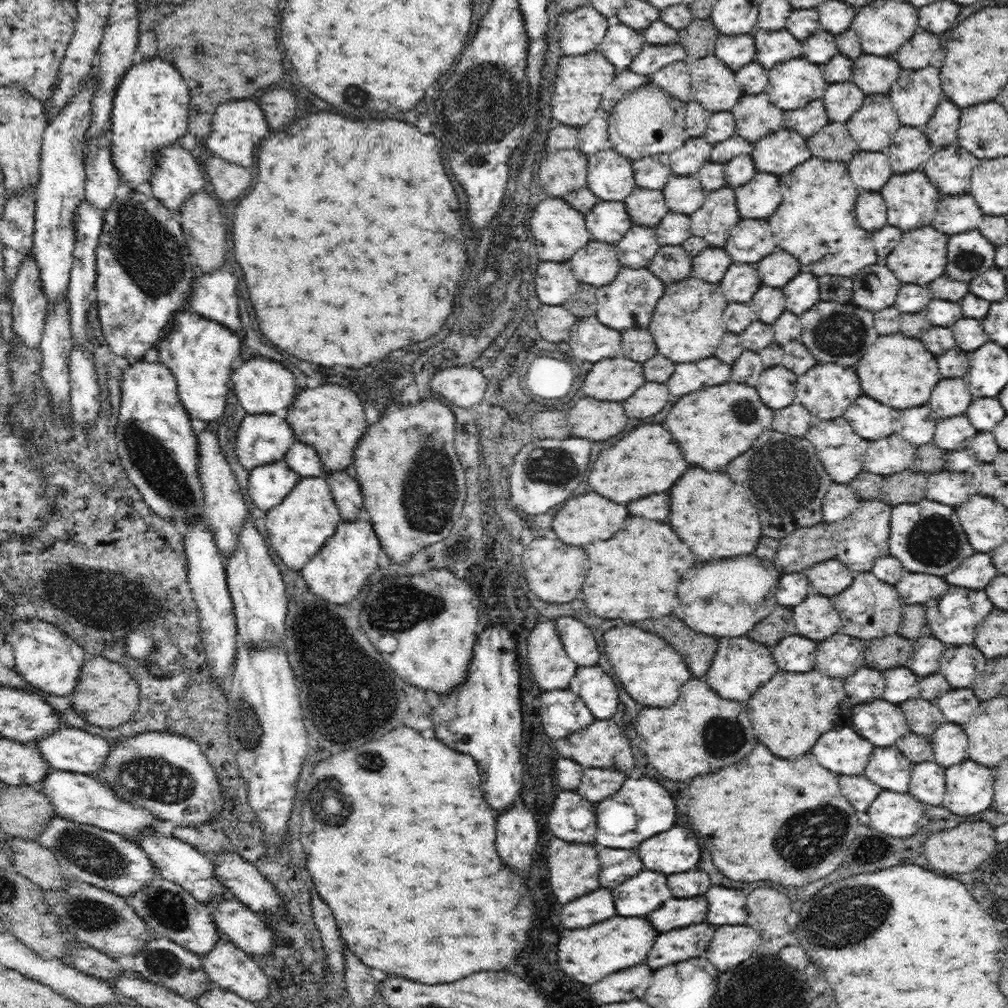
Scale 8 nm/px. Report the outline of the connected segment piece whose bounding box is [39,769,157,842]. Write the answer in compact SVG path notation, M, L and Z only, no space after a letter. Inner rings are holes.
M50 770L39 788L47 794L55 814L68 820L85 825L93 825L102 830L118 833L124 838L137 842L144 830L153 830L157 818L143 806L134 806L118 798L114 791L106 786L96 774L73 773L65 770Z

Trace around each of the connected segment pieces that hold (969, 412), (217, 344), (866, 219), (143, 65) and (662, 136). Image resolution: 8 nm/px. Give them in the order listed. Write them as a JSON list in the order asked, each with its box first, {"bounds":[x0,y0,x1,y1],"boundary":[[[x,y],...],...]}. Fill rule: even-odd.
[{"bounds":[964,397,1007,433],"boundary":[[[973,397],[964,414],[979,433],[985,433],[990,432],[1007,415],[1007,412],[999,397]]]},{"bounds":[158,307,240,422],"boundary":[[[186,307],[186,312],[178,312],[172,324],[170,334],[160,342],[158,346],[159,361],[165,364],[177,380],[177,391],[184,408],[191,418],[198,418],[204,422],[216,422],[222,418],[226,408],[226,394],[229,391],[229,378],[232,368],[240,360],[240,338],[236,332],[228,330],[227,326],[214,322],[198,313],[194,313]]]},{"bounds":[856,192,887,230],"boundary":[[[862,192],[856,202],[858,224],[866,230],[880,230],[887,224],[887,205],[880,192]]]},{"bounds":[110,58,190,190],"boundary":[[[163,58],[137,59],[124,74],[112,100],[110,139],[112,160],[130,190],[148,185],[156,152],[178,143],[188,131],[189,100],[190,90],[180,71]]]},{"bounds":[608,82,690,162],"boundary":[[[650,82],[624,94],[608,116],[611,146],[618,154],[632,162],[646,158],[650,154],[669,154],[673,150],[678,150],[684,146],[684,141],[690,138],[685,130],[685,103],[677,101],[666,93],[664,88]]]}]

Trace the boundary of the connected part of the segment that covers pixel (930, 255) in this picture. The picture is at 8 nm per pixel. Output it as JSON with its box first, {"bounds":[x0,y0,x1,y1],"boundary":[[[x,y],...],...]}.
{"bounds":[888,224,948,284],"boundary":[[[931,224],[906,232],[902,236],[902,242],[890,252],[888,256],[888,268],[894,272],[894,276],[900,282],[910,282],[910,284],[928,284],[934,278],[944,274],[946,268],[946,246],[948,246],[948,235],[938,232]]]}

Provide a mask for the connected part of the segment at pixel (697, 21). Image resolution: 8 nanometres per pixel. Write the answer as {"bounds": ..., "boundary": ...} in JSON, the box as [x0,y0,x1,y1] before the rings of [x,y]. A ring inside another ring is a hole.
{"bounds":[679,17,720,58],"boundary":[[[693,17],[686,28],[680,29],[679,43],[685,48],[688,56],[700,58],[715,54],[715,42],[720,32],[711,17]]]}

